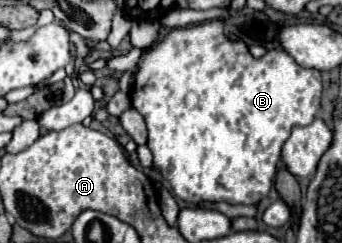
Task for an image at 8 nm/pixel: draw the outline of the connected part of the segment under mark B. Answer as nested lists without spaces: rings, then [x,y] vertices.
[[[207,21],[207,23],[185,27],[185,29],[173,29],[163,41],[155,43],[153,49],[143,51],[143,55],[139,59],[139,73],[135,75],[135,85],[131,89],[131,105],[145,119],[145,125],[149,131],[147,147],[153,153],[153,169],[169,181],[177,199],[181,199],[189,205],[197,205],[201,201],[209,201],[209,203],[227,201],[231,205],[257,205],[273,187],[273,177],[275,177],[277,165],[281,161],[281,147],[289,139],[291,129],[313,123],[315,113],[321,107],[321,93],[323,93],[323,85],[321,85],[319,71],[299,67],[295,63],[295,59],[291,59],[291,55],[287,55],[285,51],[267,51],[267,55],[263,55],[261,59],[255,59],[242,40],[229,41],[225,37],[221,21]]]

